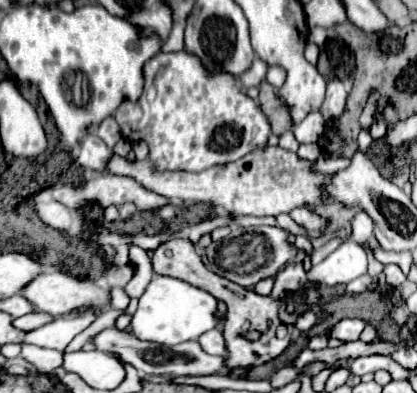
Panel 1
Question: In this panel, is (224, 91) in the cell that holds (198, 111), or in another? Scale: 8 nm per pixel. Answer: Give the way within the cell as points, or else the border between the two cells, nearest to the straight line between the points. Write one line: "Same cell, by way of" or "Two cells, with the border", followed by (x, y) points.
Same cell, by way of (211, 106)

